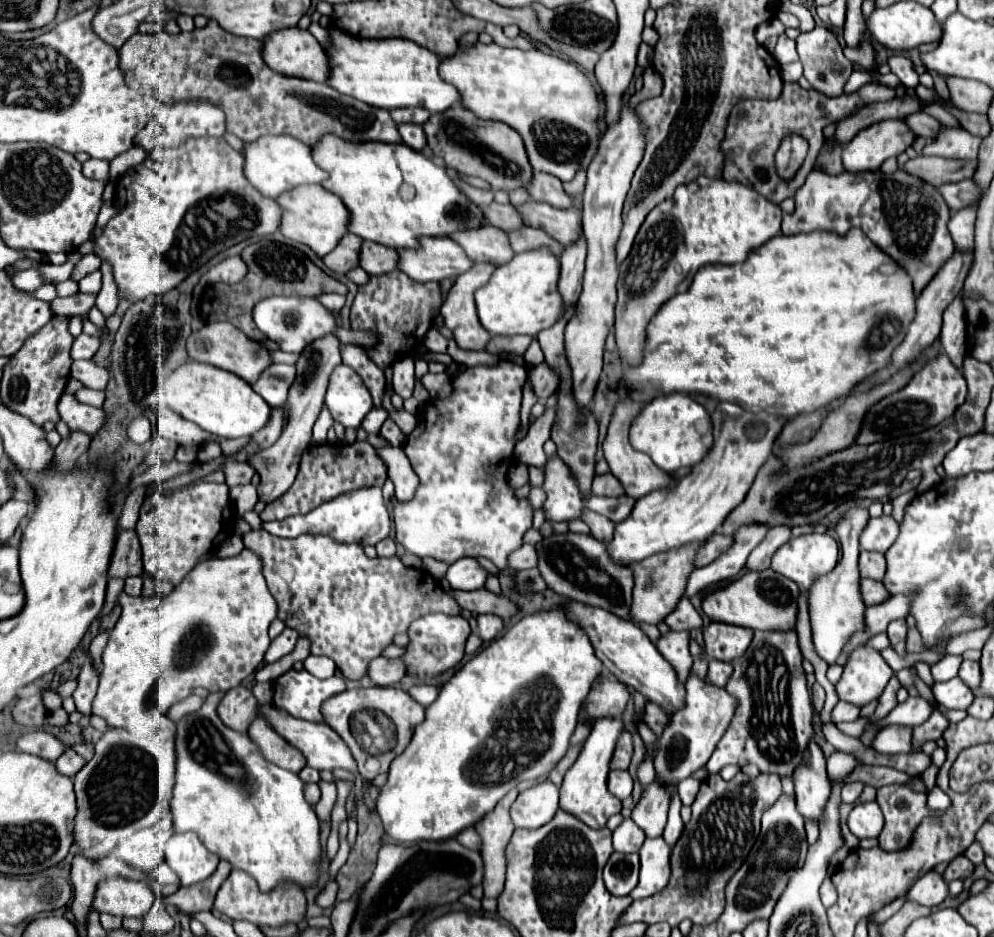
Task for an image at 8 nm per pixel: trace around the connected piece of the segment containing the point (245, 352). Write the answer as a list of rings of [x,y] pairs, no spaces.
[[[222,321],[206,323],[200,331],[194,331],[186,341],[186,351],[188,351],[188,357],[192,361],[222,367],[226,371],[236,373],[238,377],[242,377],[248,383],[254,383],[258,379],[260,371],[264,371],[264,367],[270,365],[268,351],[264,347],[260,347],[256,341],[248,339],[232,323],[222,323]]]

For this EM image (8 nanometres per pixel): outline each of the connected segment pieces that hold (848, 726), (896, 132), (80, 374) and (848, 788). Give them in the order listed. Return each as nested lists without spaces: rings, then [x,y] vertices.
[[[860,717],[860,719],[856,719],[854,723],[838,723],[836,727],[838,727],[840,731],[844,731],[846,735],[860,737],[862,731],[864,731],[864,725],[866,725],[866,723],[868,723],[868,717]]]
[[[900,119],[874,123],[844,145],[842,167],[848,173],[878,171],[888,157],[898,157],[908,145],[912,145],[912,141],[912,131],[908,131]]]
[[[94,359],[74,361],[70,375],[76,377],[78,381],[82,381],[84,387],[88,387],[88,389],[104,389],[108,383],[108,371],[98,367],[94,363]]]
[[[864,783],[844,785],[844,787],[842,787],[842,801],[844,801],[844,803],[854,803],[854,801],[860,797],[862,789],[864,789]]]

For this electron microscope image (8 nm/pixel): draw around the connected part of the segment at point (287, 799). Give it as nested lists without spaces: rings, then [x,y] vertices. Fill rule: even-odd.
[[[210,693],[198,711],[176,721],[176,783],[170,799],[172,833],[196,833],[208,851],[230,861],[234,869],[248,871],[262,891],[270,891],[282,879],[292,879],[304,887],[318,879],[320,857],[320,821],[314,807],[304,799],[304,781],[264,759],[260,747],[246,733],[224,725],[216,713],[220,699],[222,693]]]

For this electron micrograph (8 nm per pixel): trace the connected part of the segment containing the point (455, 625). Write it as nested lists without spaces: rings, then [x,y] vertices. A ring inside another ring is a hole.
[[[428,613],[408,627],[408,639],[406,653],[400,657],[406,665],[406,675],[414,679],[432,679],[438,677],[450,669],[454,669],[462,657],[464,657],[464,643],[470,635],[470,625],[464,617],[456,615],[444,615],[444,613]]]

